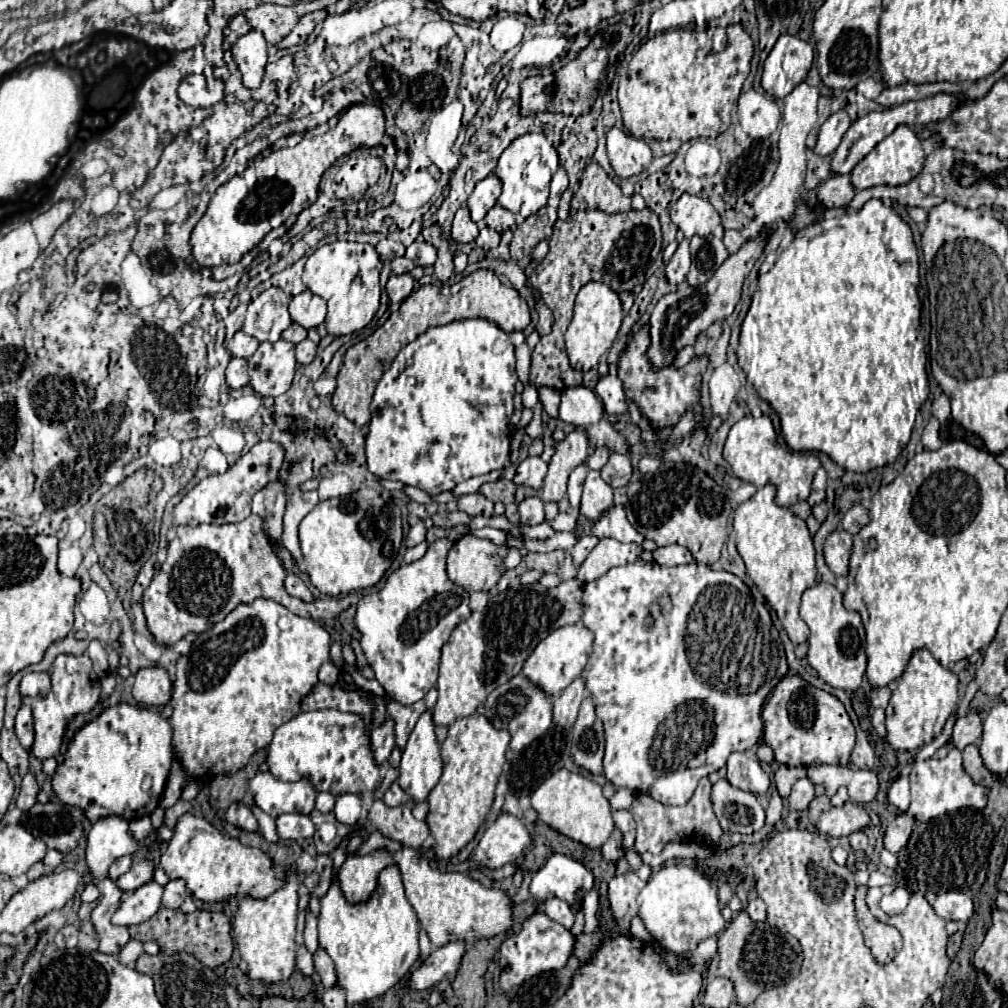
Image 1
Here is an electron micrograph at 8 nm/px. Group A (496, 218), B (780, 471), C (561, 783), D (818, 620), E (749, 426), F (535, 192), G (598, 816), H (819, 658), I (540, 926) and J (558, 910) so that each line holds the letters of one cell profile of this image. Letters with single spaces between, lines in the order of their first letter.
A
B E
C G
D H
F
I
J

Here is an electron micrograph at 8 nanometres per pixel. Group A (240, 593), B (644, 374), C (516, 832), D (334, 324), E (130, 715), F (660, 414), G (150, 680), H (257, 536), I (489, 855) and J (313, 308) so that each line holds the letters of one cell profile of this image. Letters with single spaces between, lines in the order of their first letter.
A H
B F
C I
D
E
G
J

